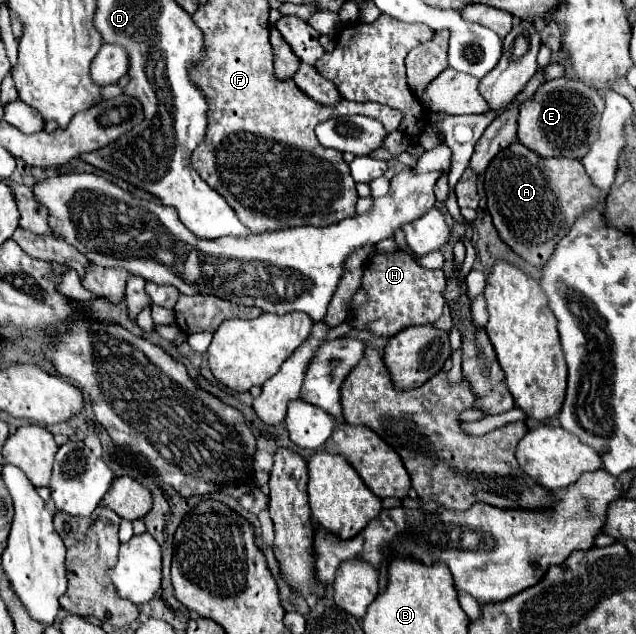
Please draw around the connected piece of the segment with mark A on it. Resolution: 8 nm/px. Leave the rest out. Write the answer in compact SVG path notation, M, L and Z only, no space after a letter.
M520 142L494 156L484 174L484 190L500 238L538 268L550 260L572 224L604 198L604 192L592 184L580 160L542 158Z

